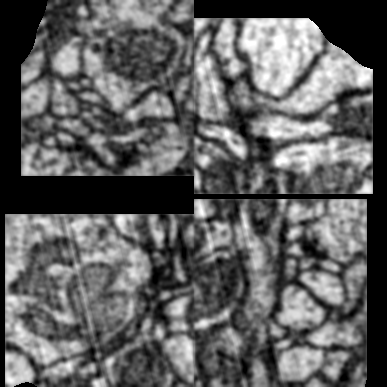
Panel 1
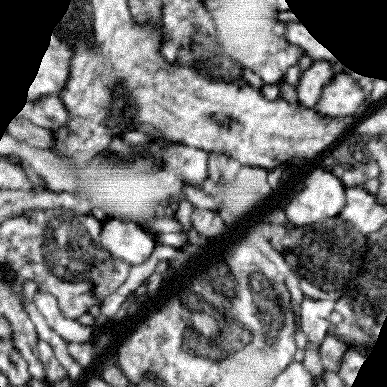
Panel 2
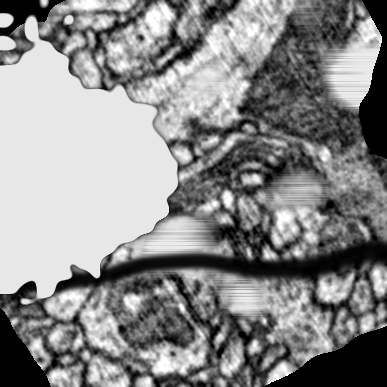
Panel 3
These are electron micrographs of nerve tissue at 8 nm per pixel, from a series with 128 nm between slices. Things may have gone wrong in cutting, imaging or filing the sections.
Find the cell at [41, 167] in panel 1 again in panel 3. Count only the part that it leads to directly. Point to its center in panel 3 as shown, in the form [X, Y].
[125, 322]

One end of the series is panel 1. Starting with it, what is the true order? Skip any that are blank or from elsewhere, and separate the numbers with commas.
1, 2, 3

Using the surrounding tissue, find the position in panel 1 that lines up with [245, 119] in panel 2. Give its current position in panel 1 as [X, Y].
[271, 216]

